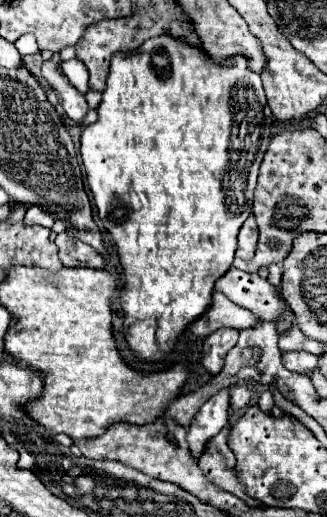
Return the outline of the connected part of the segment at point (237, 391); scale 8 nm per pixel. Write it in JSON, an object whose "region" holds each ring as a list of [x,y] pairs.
{"region":[[[232,386],[230,388],[230,404],[234,408],[242,408],[246,406],[246,402],[250,400],[250,390],[246,386]]]}

